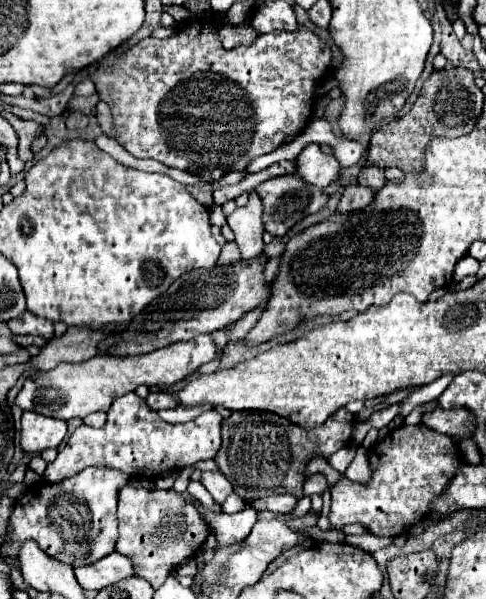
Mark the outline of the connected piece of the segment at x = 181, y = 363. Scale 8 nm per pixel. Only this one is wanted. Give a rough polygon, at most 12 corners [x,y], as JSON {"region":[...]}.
{"region":[[207,334],[29,376],[17,406],[69,420],[175,384],[223,348]]}

